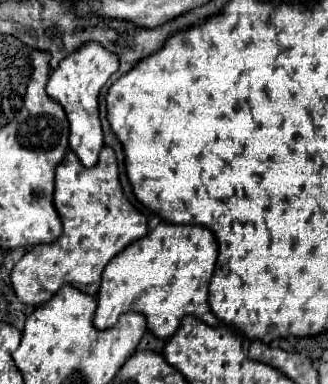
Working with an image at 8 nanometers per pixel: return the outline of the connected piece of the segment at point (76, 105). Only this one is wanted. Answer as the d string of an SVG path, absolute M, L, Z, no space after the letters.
M87 43L79 47L73 55L65 57L59 67L51 73L47 83L47 95L55 99L67 119L69 119L69 147L79 157L83 167L93 167L97 163L99 151L103 149L103 133L99 121L99 103L97 95L105 81L119 69L119 57L99 43Z

